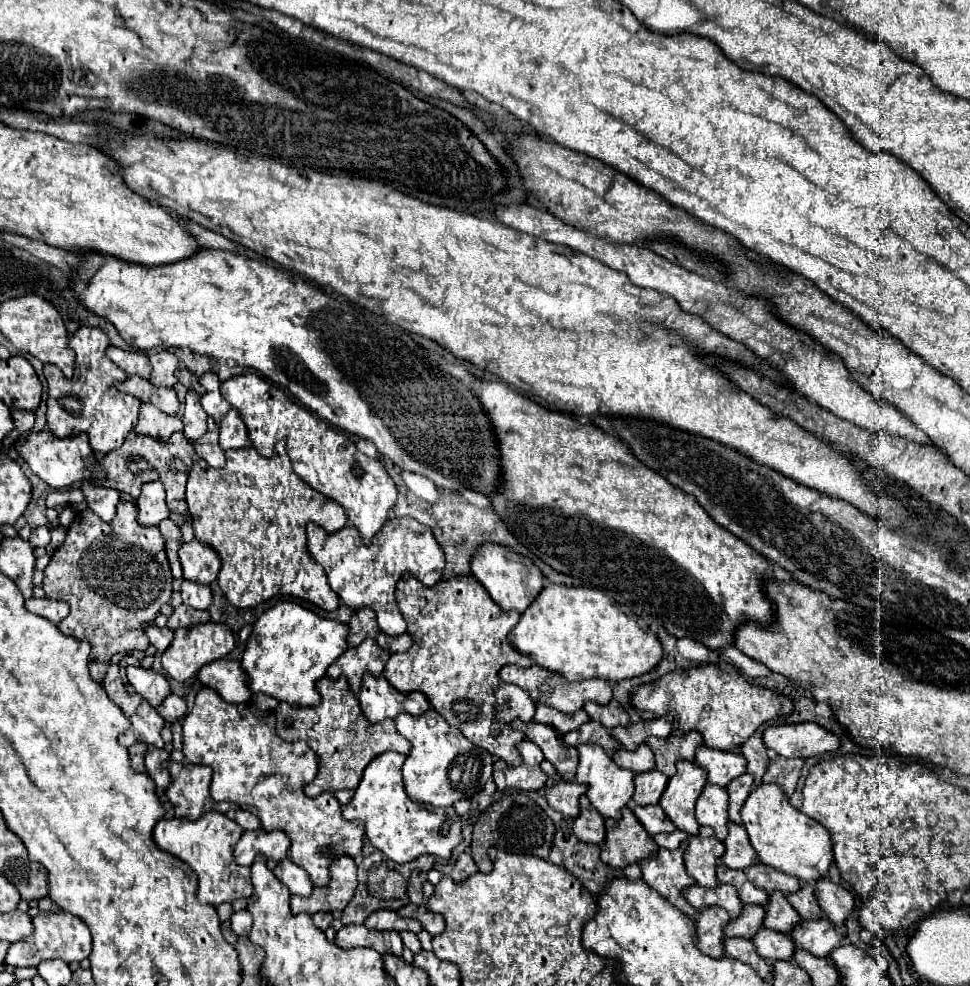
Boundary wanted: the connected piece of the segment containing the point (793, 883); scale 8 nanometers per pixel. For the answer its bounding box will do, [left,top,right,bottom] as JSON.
[744,864,800,894]

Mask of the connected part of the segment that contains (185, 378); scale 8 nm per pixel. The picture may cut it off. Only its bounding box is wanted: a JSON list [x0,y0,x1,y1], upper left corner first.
[176,368,198,388]

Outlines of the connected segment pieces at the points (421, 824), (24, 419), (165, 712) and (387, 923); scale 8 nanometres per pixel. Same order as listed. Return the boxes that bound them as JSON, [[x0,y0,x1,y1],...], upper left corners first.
[[342,752,462,864],[4,410,34,450],[156,694,186,722],[364,910,398,930]]

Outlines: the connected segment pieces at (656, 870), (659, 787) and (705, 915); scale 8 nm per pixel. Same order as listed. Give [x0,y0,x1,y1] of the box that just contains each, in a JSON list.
[[640,842,694,916],[632,770,668,806],[696,908,730,958]]

